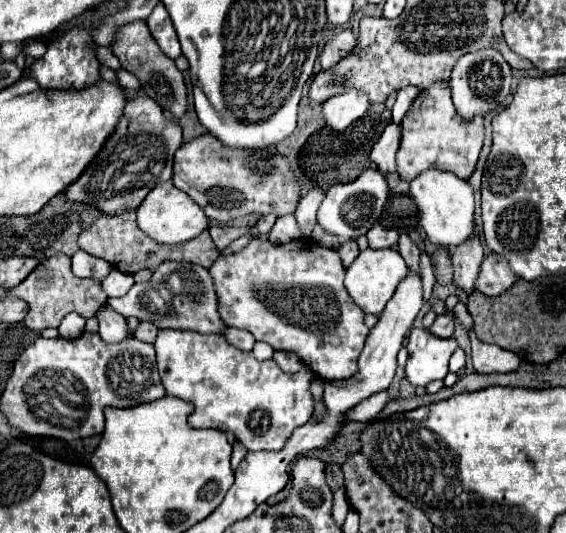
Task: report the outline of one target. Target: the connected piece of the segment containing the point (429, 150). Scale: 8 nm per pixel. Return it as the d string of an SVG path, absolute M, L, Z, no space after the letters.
M434 85L430 89L420 91L420 95L414 99L408 113L404 115L400 129L402 141L396 153L396 173L400 175L402 181L410 183L414 177L418 177L418 173L430 167L446 169L456 177L462 177L464 181L468 181L470 175L474 173L484 141L482 117L464 123L452 105L450 87Z

